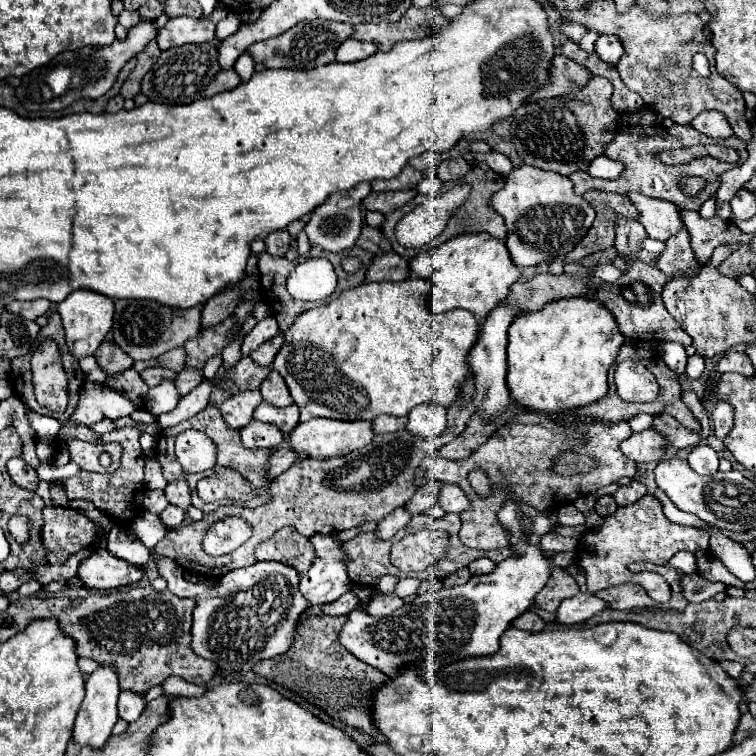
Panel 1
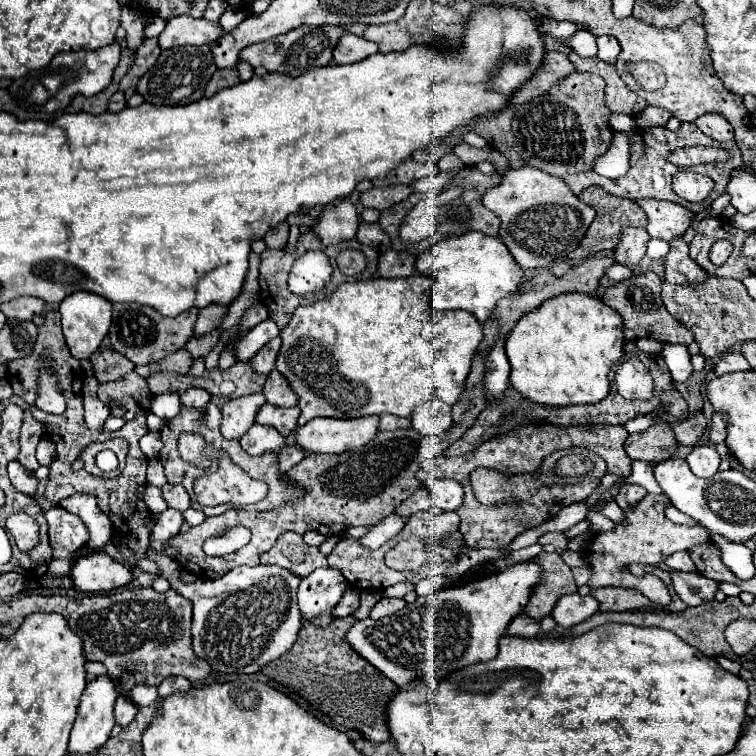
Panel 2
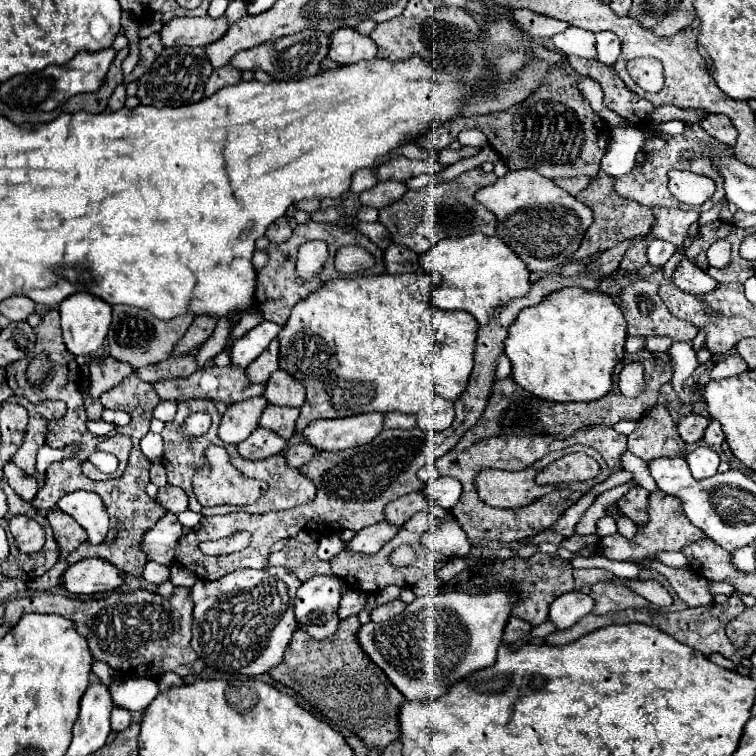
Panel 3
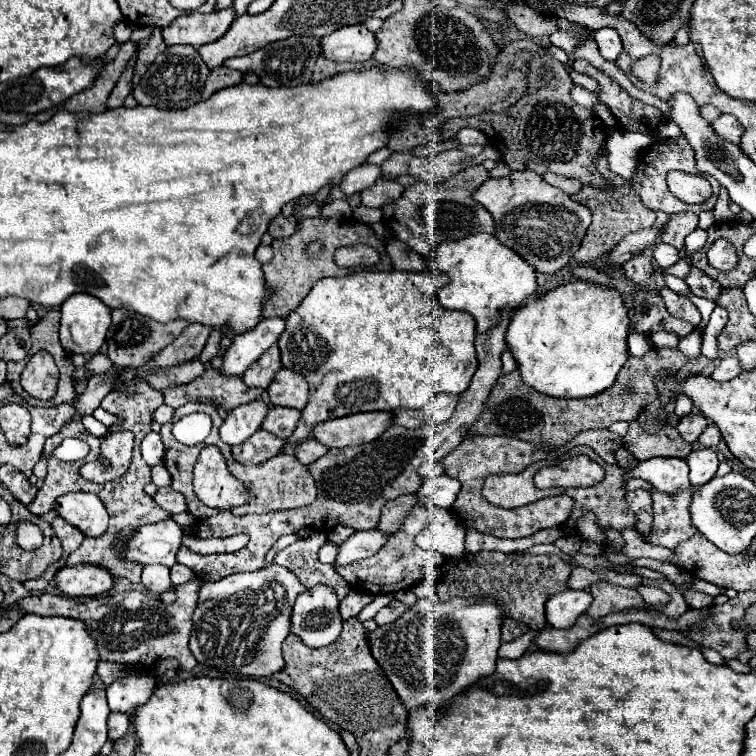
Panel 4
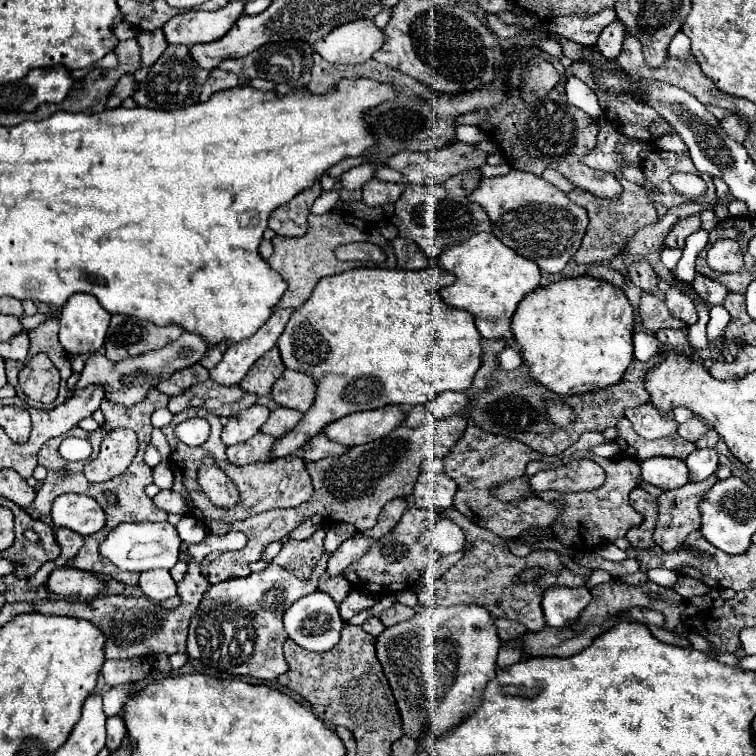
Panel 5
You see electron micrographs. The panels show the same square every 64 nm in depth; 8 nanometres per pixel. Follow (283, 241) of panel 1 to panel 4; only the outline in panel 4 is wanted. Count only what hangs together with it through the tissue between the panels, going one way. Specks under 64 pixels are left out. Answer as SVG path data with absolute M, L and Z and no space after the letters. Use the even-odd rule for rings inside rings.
M280 214L280 216L276 216L276 218L270 222L268 232L272 234L272 238L288 238L288 236L292 236L292 234L296 232L296 224L298 224L296 218L288 220L288 218L284 218L284 216Z

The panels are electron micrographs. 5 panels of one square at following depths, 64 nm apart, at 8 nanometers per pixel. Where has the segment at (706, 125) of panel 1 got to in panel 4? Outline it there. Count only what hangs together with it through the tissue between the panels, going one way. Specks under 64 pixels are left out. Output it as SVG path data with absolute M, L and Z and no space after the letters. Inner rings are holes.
M720 114L720 116L718 116L716 120L712 120L710 124L712 124L712 130L714 130L720 138L724 138L724 140L728 140L728 142L732 142L732 144L738 144L738 142L740 142L742 126L738 124L738 120L736 120L734 116L730 116L730 114Z

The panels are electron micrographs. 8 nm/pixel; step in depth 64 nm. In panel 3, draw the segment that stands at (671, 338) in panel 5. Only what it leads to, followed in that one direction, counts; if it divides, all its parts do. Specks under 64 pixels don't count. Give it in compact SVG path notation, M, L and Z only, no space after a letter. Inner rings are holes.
M658 336L658 338L644 338L644 344L646 344L644 348L648 348L650 352L666 352L672 346L672 340Z

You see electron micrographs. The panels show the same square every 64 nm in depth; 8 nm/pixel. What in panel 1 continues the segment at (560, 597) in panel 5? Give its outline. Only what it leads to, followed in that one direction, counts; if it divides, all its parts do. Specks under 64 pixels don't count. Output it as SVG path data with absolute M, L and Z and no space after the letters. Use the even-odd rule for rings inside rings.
M576 594L564 600L564 604L560 604L560 608L556 610L556 620L564 626L578 626L606 608L608 602L598 600L598 596L594 594Z

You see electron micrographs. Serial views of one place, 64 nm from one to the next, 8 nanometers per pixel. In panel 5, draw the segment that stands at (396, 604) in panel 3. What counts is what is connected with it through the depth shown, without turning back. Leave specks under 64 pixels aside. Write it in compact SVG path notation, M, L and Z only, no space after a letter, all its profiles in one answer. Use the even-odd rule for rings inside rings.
M396 602L396 604L392 604L392 608L388 608L388 612L380 614L380 622L384 626L394 626L394 624L398 624L402 620L412 618L412 616L414 616L414 608L408 608L408 606Z

